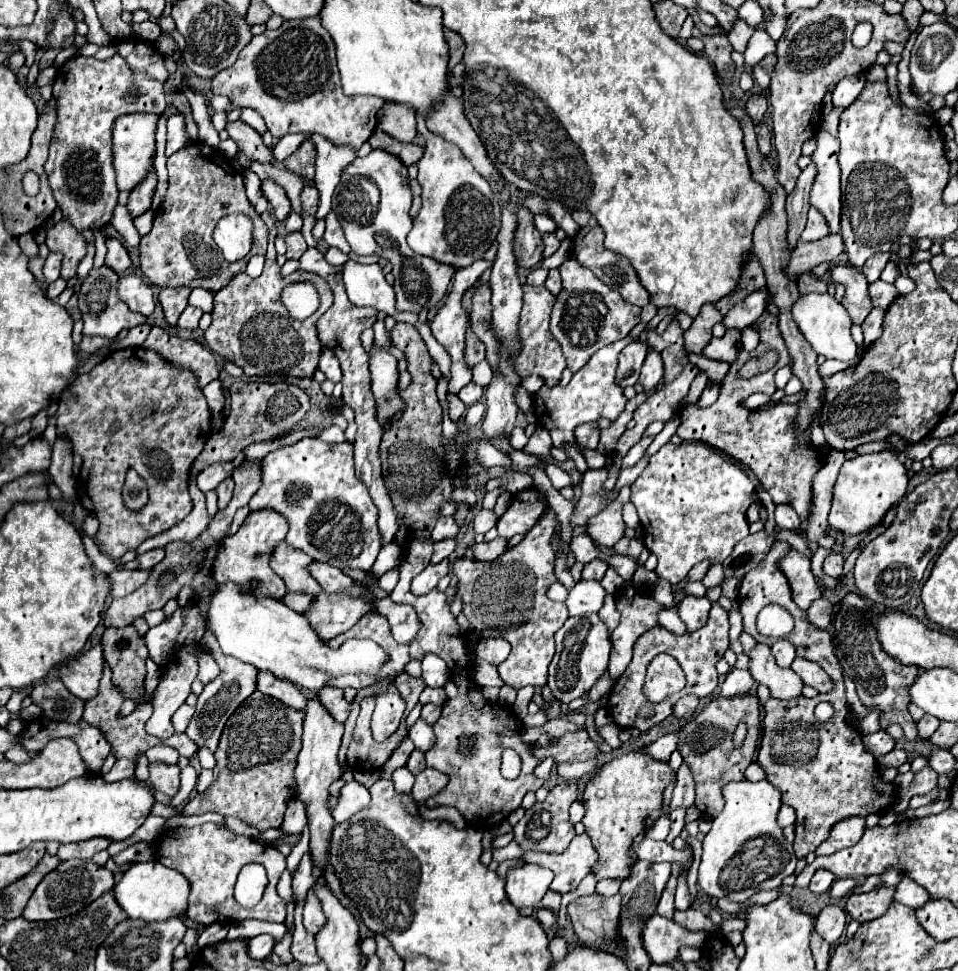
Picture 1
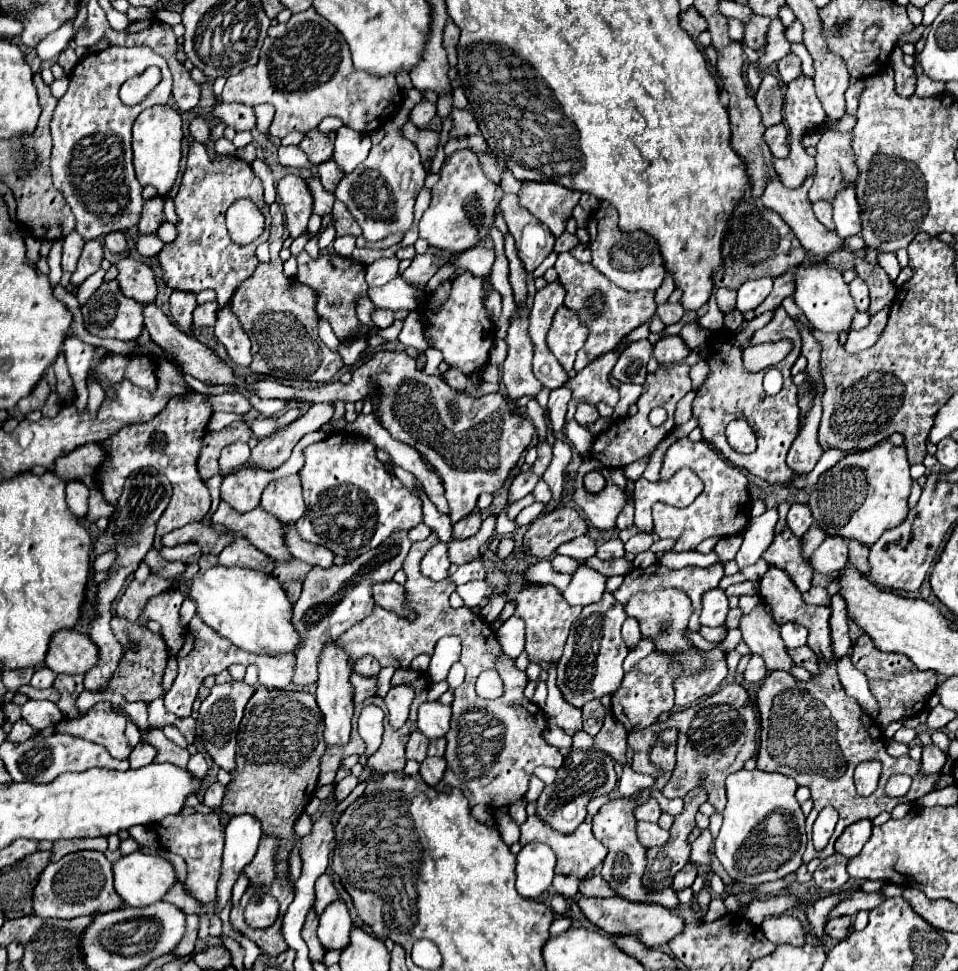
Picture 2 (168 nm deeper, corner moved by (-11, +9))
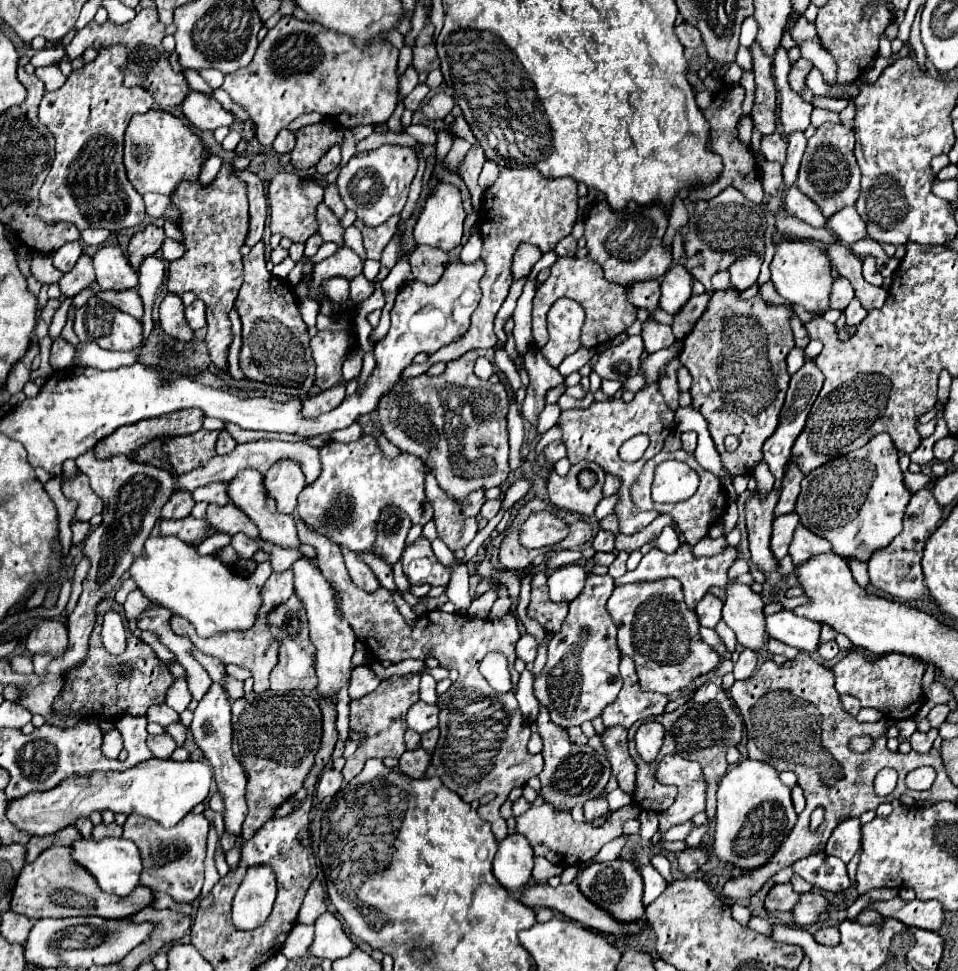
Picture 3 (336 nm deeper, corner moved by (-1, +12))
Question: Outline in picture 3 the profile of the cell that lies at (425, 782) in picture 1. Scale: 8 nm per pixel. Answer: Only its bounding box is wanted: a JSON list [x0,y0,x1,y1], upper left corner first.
[398,749,430,779]

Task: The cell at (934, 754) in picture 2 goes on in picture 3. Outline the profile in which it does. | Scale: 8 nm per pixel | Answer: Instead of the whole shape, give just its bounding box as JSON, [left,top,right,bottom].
[908,729,938,753]

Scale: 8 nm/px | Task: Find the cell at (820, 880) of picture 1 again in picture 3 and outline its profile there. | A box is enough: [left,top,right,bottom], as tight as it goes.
[792,853,852,893]

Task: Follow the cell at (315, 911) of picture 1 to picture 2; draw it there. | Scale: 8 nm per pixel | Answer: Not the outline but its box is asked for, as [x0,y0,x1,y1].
[318,900,352,950]

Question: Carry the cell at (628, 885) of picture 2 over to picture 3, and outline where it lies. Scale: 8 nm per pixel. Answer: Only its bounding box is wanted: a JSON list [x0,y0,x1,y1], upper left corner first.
[576,859,644,923]

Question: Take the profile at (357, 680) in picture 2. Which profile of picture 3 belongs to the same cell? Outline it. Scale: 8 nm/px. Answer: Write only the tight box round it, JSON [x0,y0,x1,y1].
[350,665,380,699]

